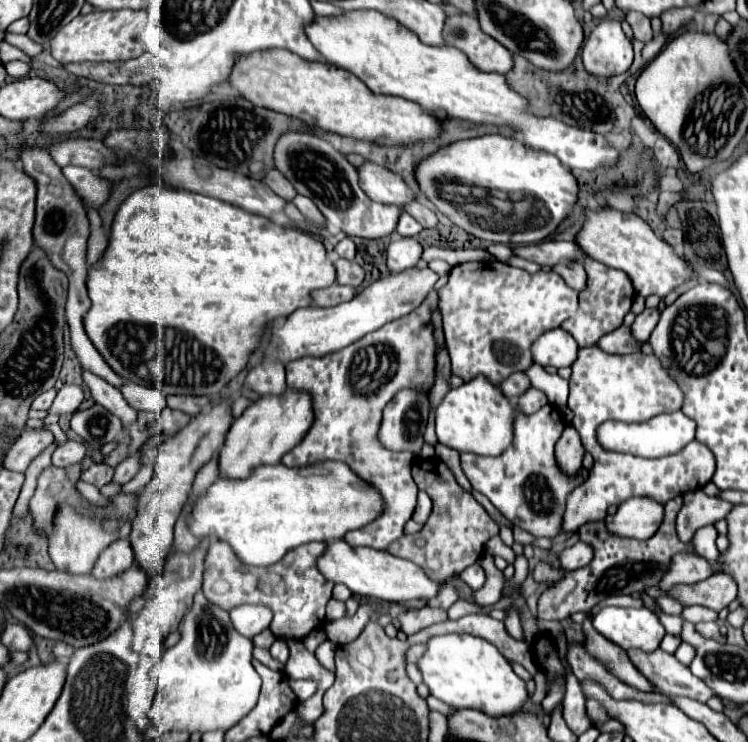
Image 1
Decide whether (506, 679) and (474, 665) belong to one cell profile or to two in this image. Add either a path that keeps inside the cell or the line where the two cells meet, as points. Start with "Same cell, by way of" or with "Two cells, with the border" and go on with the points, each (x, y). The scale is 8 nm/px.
Same cell, by way of (490, 671)

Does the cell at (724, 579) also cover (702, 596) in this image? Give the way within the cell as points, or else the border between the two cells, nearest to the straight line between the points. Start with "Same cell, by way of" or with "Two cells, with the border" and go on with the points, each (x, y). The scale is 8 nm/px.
Same cell, by way of (716, 592)

